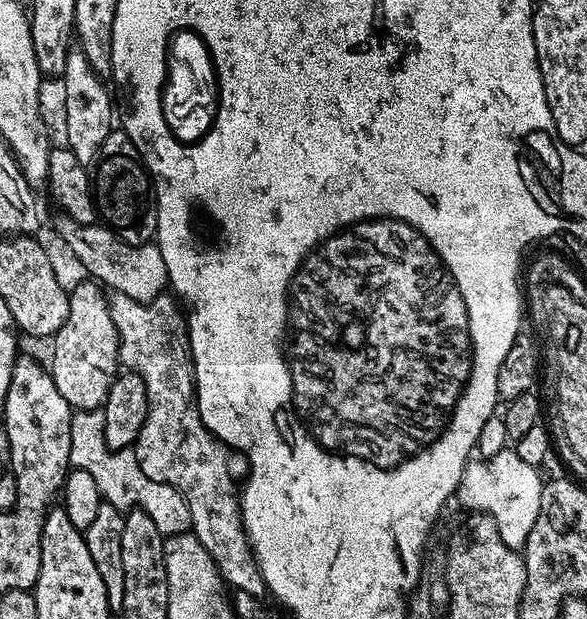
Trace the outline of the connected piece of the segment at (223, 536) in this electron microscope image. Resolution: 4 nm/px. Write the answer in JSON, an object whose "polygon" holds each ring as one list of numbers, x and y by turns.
{"polygon":[[121,292,108,296,110,318,114,318,120,339,120,363,127,371,136,372,146,386,148,413,134,445,138,466,146,478,174,486,182,494,190,510,190,531,214,558,225,585,237,592,260,594,265,591,264,579,244,532,238,480,236,484,236,476,247,477,248,460,212,436,198,414,188,326,179,307,168,294,146,304]]}

